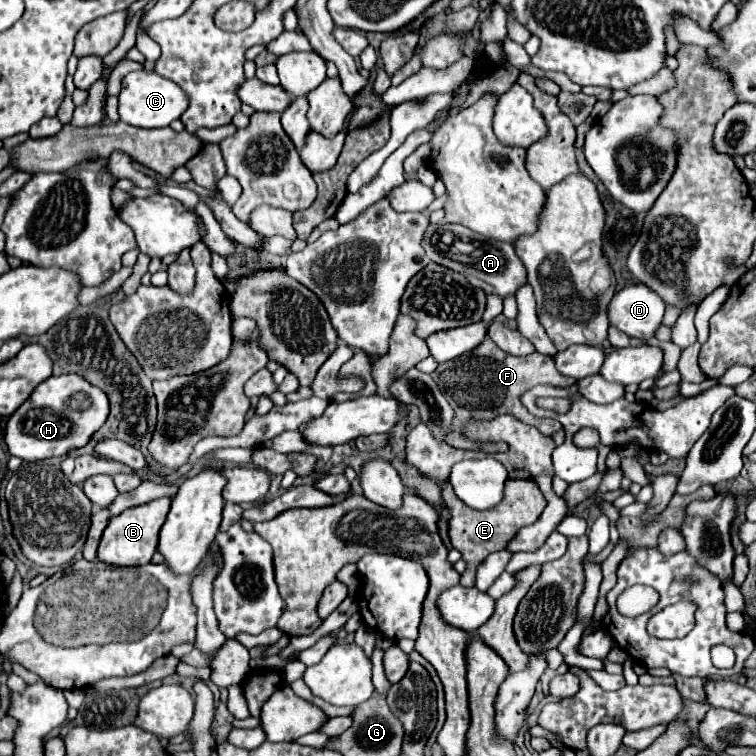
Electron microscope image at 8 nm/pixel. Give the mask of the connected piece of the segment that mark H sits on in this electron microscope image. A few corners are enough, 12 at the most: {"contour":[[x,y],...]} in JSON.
{"contour":[[78,374],[42,382],[6,424],[12,456],[88,444],[108,396]]}

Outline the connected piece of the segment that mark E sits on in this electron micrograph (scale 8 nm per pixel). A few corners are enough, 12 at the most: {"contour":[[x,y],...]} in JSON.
{"contour":[[508,480],[504,502],[472,510],[442,490],[450,542],[468,564],[488,554],[534,524],[546,500],[534,480]]}

